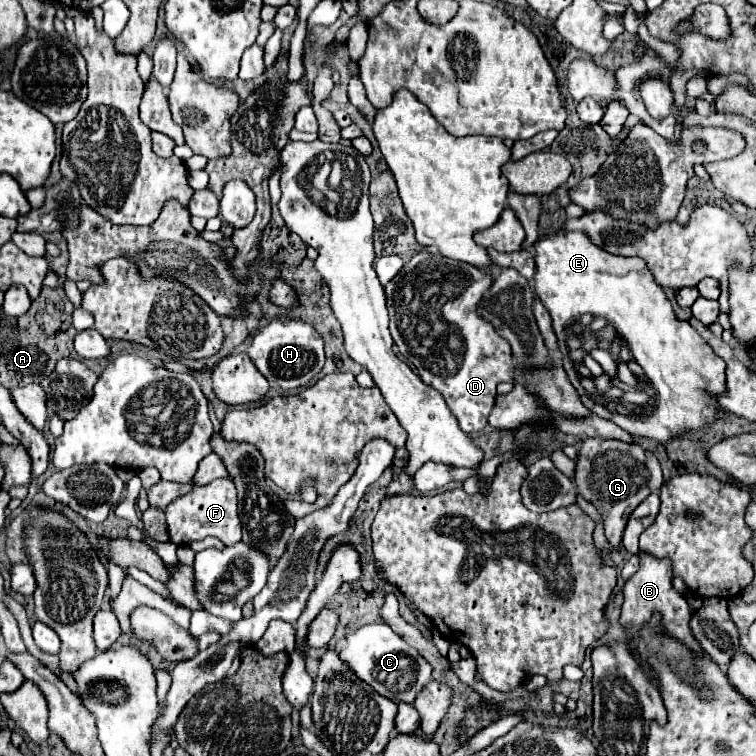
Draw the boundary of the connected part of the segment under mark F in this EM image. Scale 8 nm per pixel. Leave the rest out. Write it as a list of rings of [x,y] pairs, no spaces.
[[[218,478],[202,488],[192,488],[188,494],[174,500],[166,510],[168,534],[170,542],[176,546],[186,546],[194,540],[202,540],[206,536],[218,536],[226,546],[234,546],[240,542],[238,530],[238,508],[236,508],[236,486],[230,478]]]

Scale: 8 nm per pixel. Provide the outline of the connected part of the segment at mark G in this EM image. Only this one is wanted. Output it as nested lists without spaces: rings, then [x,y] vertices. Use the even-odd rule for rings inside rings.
[[[584,438],[582,444],[578,446],[578,458],[576,458],[576,468],[574,468],[574,482],[582,498],[590,500],[598,512],[604,518],[604,534],[612,550],[620,550],[622,546],[622,534],[628,524],[628,518],[632,510],[652,492],[662,486],[662,470],[652,452],[646,452],[638,444],[624,444],[618,440],[602,440],[602,438]]]

